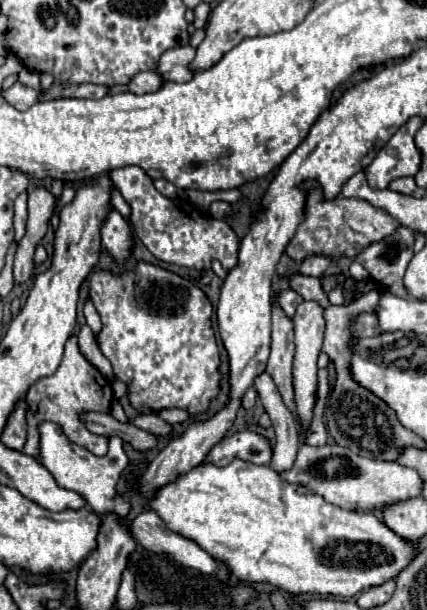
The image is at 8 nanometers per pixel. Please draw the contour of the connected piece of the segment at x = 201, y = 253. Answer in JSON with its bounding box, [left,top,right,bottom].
[108,166,240,272]

